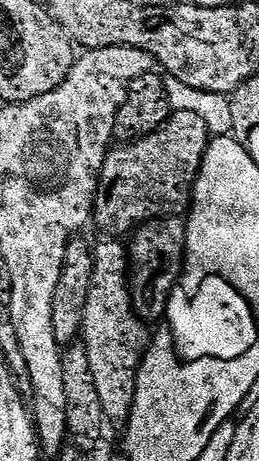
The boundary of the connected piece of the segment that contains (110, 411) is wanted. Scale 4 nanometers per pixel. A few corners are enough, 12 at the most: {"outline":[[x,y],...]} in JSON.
{"outline":[[93,248],[80,339],[104,418],[129,424],[147,326],[128,253]]}

